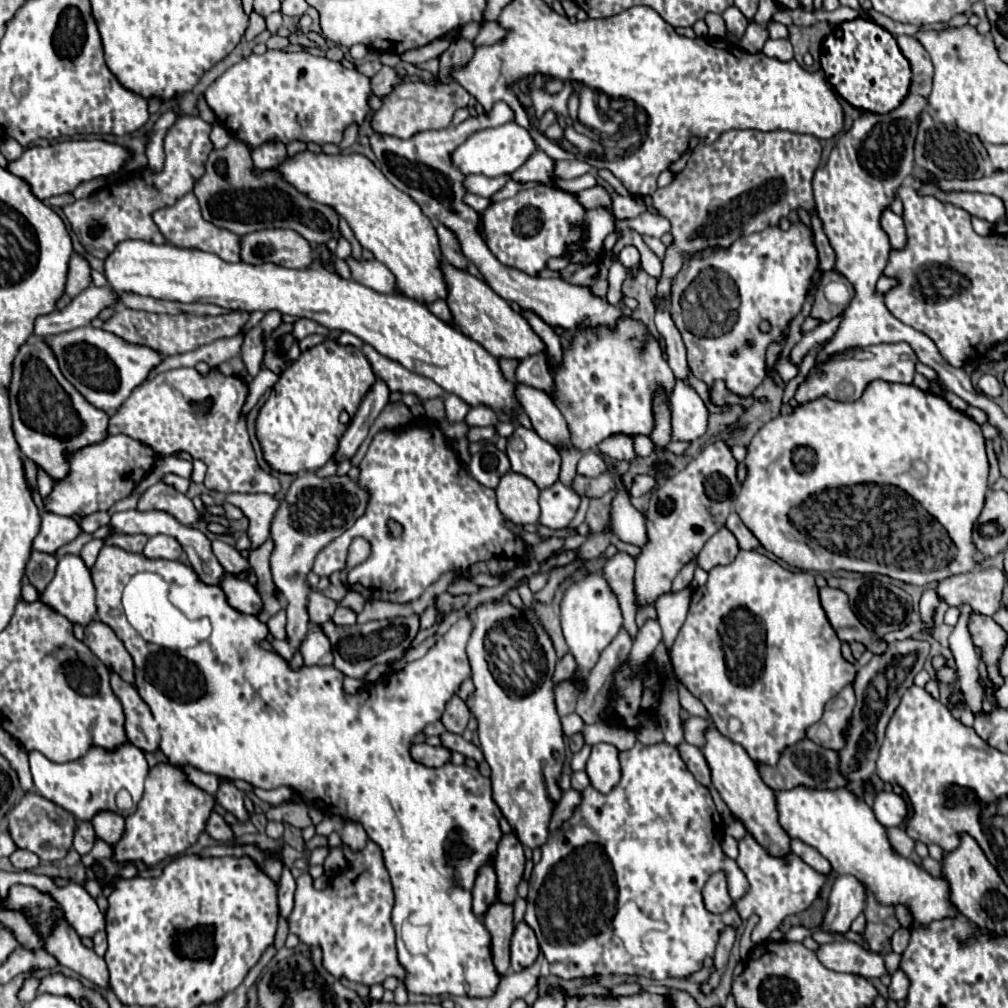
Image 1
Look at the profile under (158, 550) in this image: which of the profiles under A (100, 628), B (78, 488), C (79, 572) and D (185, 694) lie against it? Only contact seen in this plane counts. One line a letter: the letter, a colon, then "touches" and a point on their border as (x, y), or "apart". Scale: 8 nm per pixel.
A: apart
B: apart
C: apart
D: touches (158, 558)

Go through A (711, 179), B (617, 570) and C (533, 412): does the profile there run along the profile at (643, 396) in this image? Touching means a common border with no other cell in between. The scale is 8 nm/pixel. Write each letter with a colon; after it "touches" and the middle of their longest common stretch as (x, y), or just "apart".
A: touches (670, 368)
B: apart
C: touches (563, 419)

